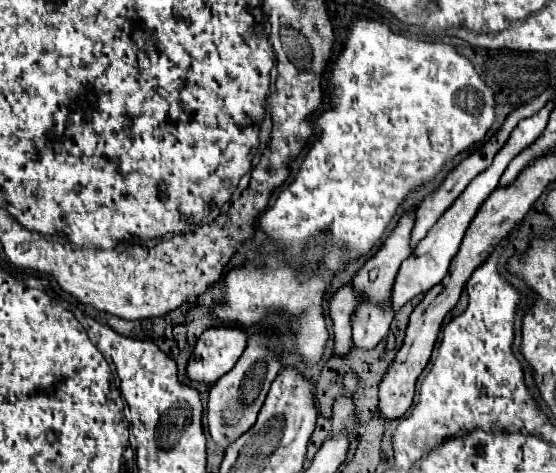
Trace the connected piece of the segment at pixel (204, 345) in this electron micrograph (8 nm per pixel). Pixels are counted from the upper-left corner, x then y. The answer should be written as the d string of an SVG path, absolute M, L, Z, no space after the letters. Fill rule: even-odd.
M236 326L208 328L196 342L188 362L188 376L204 384L214 384L234 368L246 348L246 340L246 332Z

